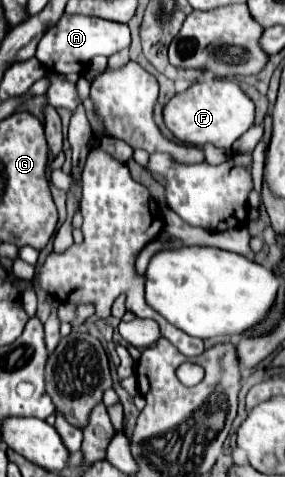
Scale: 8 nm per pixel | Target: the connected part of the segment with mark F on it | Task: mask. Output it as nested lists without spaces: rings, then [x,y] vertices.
[[[207,79],[193,83],[187,91],[177,93],[163,107],[165,127],[185,145],[203,147],[211,143],[221,149],[231,149],[231,145],[253,125],[255,105],[241,91],[235,81],[229,79]]]

